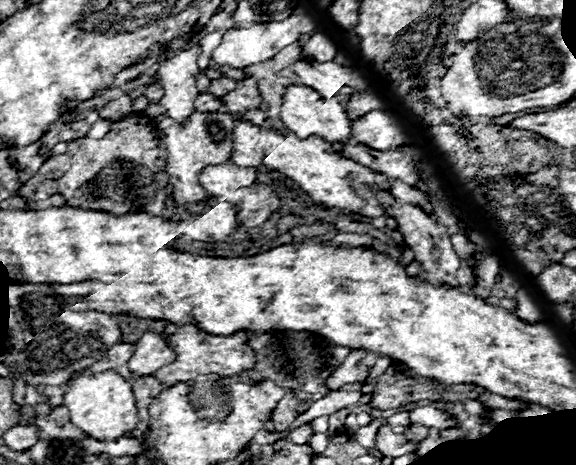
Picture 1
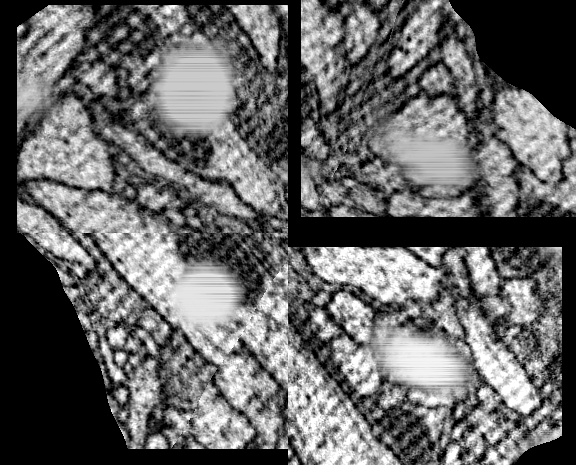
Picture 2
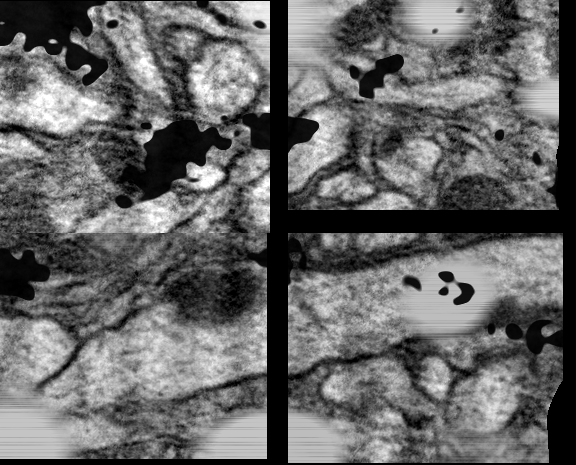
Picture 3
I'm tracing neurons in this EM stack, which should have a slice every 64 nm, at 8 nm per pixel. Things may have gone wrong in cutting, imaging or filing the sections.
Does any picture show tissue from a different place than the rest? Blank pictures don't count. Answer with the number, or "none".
none

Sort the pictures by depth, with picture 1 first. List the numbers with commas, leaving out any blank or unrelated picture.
1, 3, 2

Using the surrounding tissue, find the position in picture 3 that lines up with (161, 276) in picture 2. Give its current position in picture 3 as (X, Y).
(202, 358)

